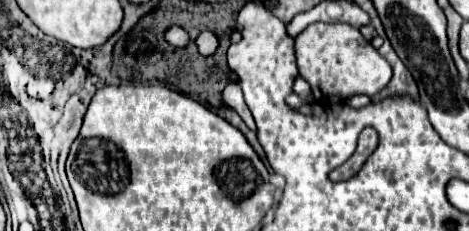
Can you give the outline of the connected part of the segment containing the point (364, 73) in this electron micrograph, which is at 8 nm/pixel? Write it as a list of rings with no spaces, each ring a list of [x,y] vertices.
[[[312,23],[296,37],[296,61],[300,77],[308,81],[316,99],[346,101],[354,95],[376,95],[382,91],[392,69],[388,61],[366,41],[358,27],[346,23]]]

